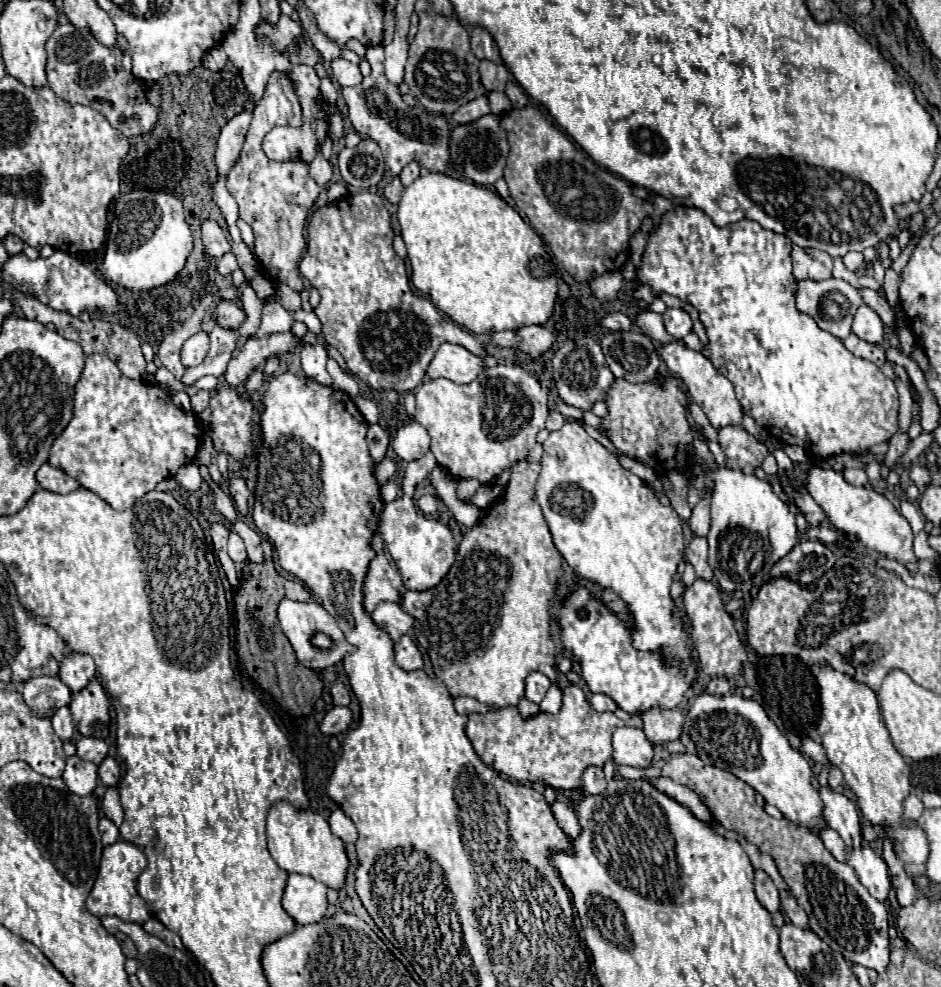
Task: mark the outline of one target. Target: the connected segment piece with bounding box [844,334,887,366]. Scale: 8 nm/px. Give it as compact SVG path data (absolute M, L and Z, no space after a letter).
M850 334L850 336L844 340L844 346L846 346L854 356L860 356L860 358L864 358L864 360L870 360L870 362L874 362L876 366L884 366L884 362L887 361L882 346L874 346L874 344L870 344L870 342L864 342L864 340L860 340L856 334Z

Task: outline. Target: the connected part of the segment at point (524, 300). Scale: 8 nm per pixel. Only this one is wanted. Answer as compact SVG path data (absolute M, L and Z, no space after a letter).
M422 172L402 194L400 202L398 202L398 222L400 222L400 230L402 230L402 238L408 250L408 260L412 266L412 282L418 290L422 290L424 294L430 296L430 300L436 304L438 310L442 310L444 314L448 314L458 326L474 332L474 334L484 334L484 332L496 332L496 330L514 330L520 326L530 326L530 324L546 324L548 318L552 316L552 308L554 308L554 300L556 300L556 276L554 276L554 264L550 254L546 252L546 246L542 242L542 238L532 230L532 226L506 202L502 200L496 192L490 192L484 186L460 180L460 178L452 178L446 174L438 174L438 172Z

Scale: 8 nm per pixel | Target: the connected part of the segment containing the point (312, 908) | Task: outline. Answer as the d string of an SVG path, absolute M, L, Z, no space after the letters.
M290 874L282 906L298 924L320 922L328 906L326 886L304 874Z

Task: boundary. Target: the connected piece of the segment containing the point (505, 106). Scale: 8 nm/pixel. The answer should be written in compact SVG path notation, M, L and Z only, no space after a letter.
M490 92L490 94L488 94L488 100L490 100L490 110L492 110L492 114L506 114L506 112L512 110L508 96L502 94L502 92Z

